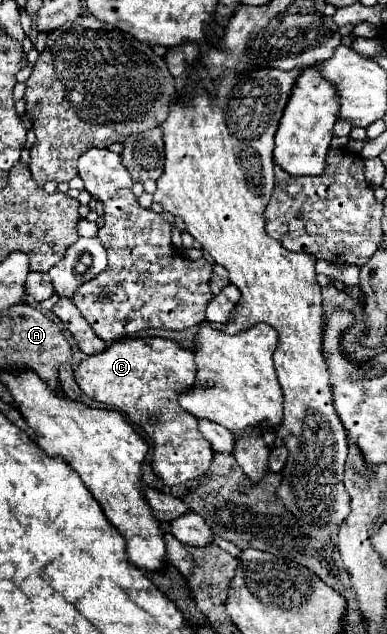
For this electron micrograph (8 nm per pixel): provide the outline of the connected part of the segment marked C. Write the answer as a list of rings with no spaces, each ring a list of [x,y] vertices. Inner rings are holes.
[[[160,337],[124,339],[122,343],[112,343],[106,351],[80,361],[74,369],[74,379],[90,399],[128,413],[128,417],[148,433],[154,443],[154,473],[166,485],[178,485],[206,473],[214,451],[202,437],[198,419],[178,403],[180,393],[200,383],[192,349]]]

